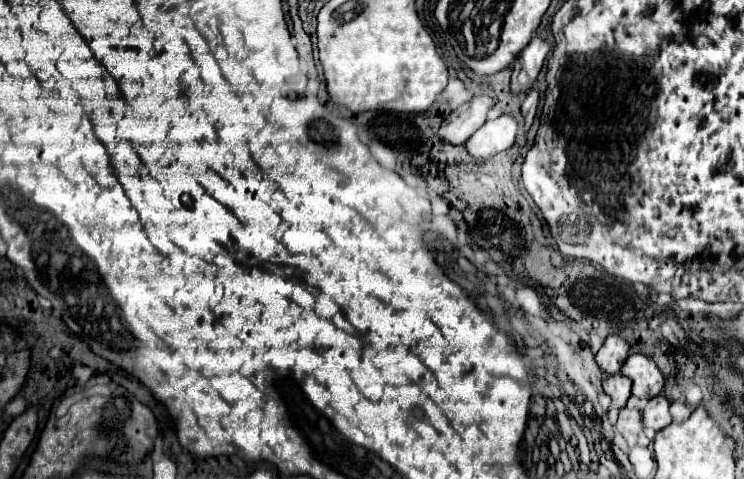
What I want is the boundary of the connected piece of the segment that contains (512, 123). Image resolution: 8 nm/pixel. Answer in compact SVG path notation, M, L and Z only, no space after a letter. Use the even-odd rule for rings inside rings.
M502 115L494 121L486 121L468 141L466 149L474 157L490 157L500 151L506 151L514 145L518 135L518 123L512 115Z

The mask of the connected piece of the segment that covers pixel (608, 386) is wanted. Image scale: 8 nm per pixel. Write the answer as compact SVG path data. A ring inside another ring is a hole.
M616 373L616 375L606 375L604 377L604 393L610 395L612 399L612 407L624 407L628 397L630 397L630 379L622 373Z

